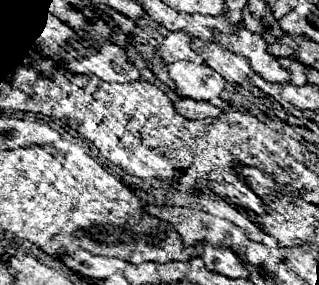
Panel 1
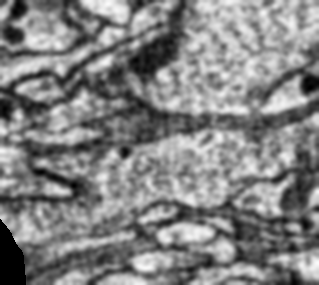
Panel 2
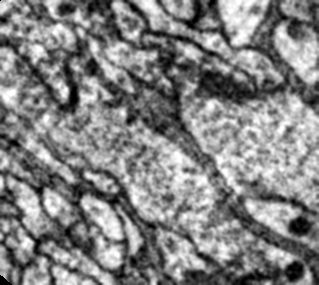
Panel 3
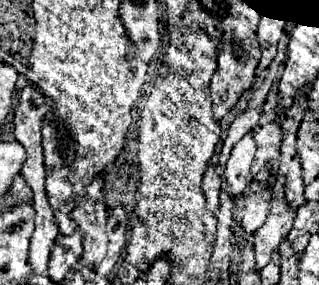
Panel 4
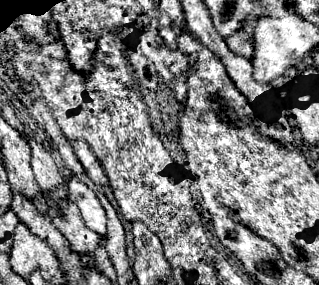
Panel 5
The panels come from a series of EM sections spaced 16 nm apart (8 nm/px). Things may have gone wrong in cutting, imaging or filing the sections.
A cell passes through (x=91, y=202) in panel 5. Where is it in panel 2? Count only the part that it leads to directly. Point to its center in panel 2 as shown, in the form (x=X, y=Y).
(x=173, y=235)

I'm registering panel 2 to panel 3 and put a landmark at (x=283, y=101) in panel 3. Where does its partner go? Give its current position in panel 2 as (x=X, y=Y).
(x=197, y=13)

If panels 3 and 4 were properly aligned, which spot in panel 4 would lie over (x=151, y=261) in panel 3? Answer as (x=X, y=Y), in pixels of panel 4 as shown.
(x=249, y=100)

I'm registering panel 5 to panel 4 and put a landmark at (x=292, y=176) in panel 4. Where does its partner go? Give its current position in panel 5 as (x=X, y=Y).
(x=35, y=222)

